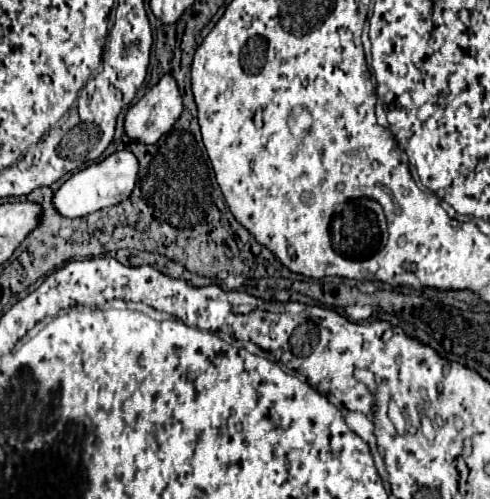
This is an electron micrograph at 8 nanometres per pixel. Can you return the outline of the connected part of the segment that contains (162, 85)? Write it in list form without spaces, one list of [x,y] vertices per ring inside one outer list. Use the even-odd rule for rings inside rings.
[[[163,75],[135,105],[129,107],[125,117],[125,133],[141,143],[153,145],[167,133],[183,113],[183,99],[171,75]]]

